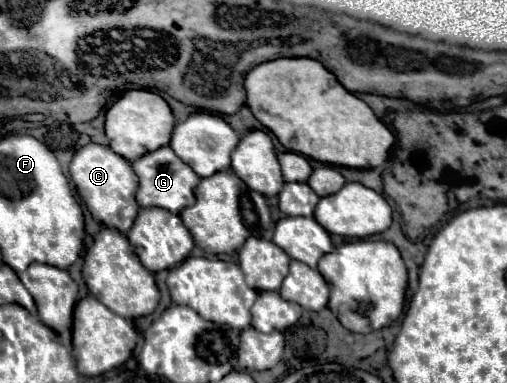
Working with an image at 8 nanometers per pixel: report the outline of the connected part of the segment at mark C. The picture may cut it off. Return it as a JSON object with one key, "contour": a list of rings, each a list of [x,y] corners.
{"contour":[[[87,144],[75,152],[73,162],[69,166],[69,174],[75,182],[79,196],[83,198],[95,220],[99,220],[107,228],[117,228],[123,234],[133,226],[135,216],[139,212],[139,206],[135,202],[135,190],[139,180],[131,164],[123,156],[117,156],[109,146]]]}

